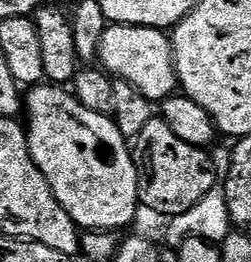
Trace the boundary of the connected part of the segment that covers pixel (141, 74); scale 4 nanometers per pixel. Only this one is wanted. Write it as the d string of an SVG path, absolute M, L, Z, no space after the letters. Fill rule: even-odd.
M110 23L107 28L98 39L97 62L114 79L128 81L128 85L132 85L155 105L179 90L178 74L174 68L174 45L171 36L163 28L127 23Z

